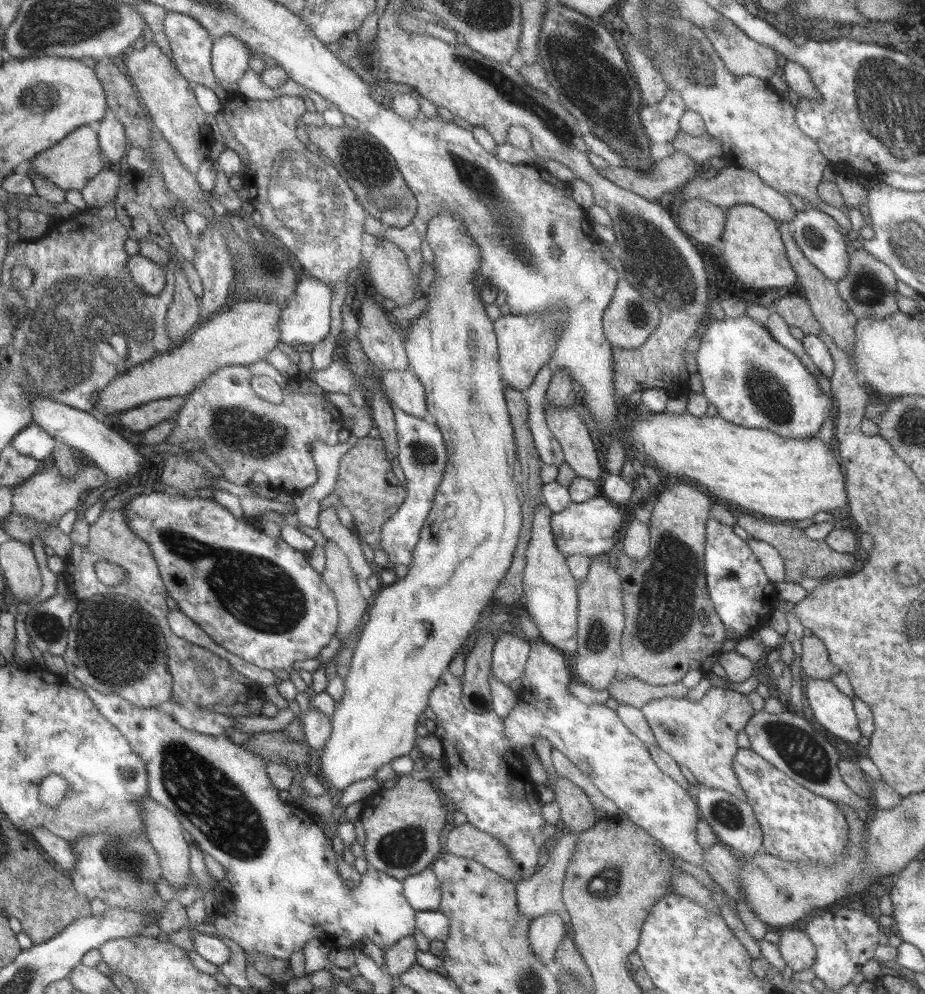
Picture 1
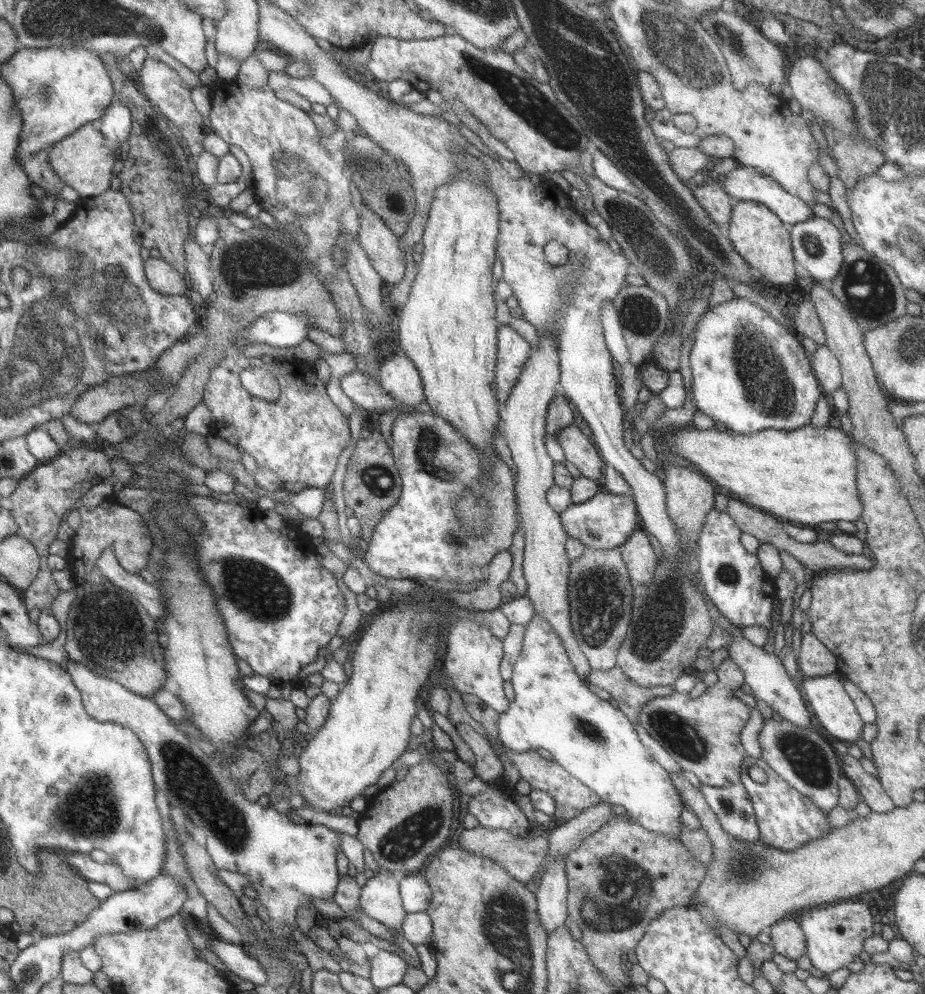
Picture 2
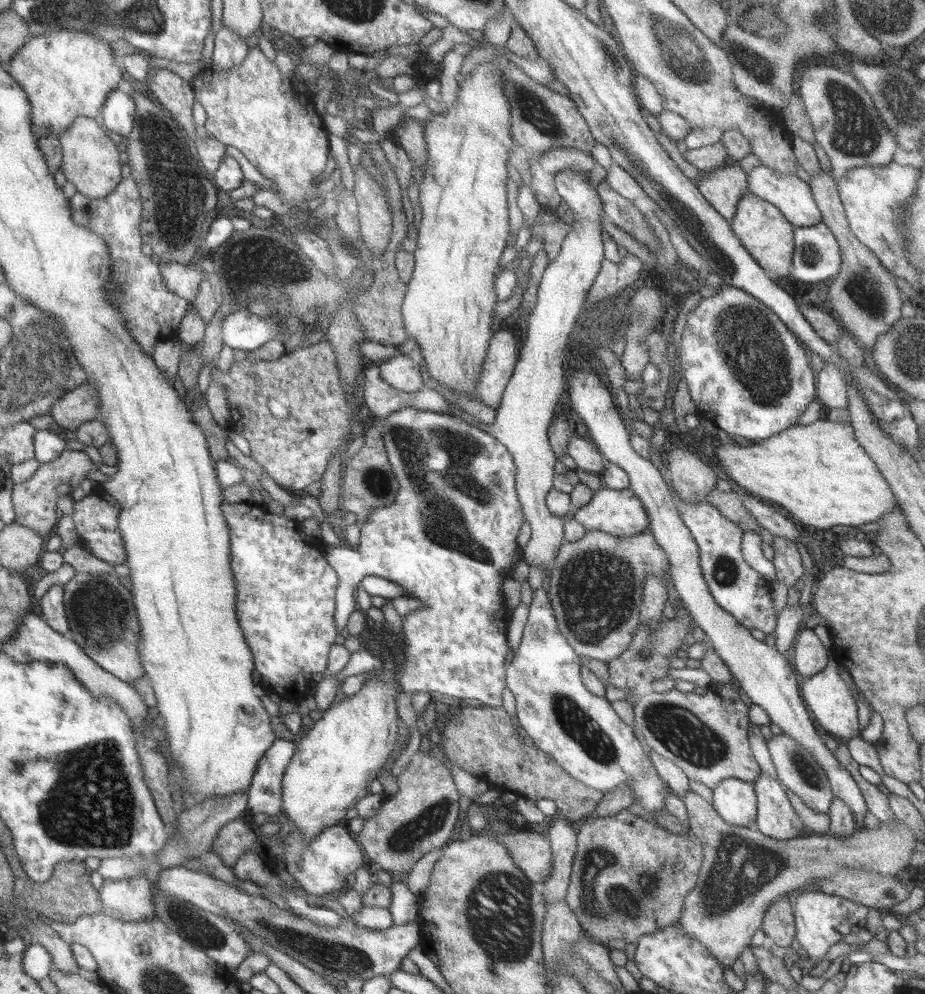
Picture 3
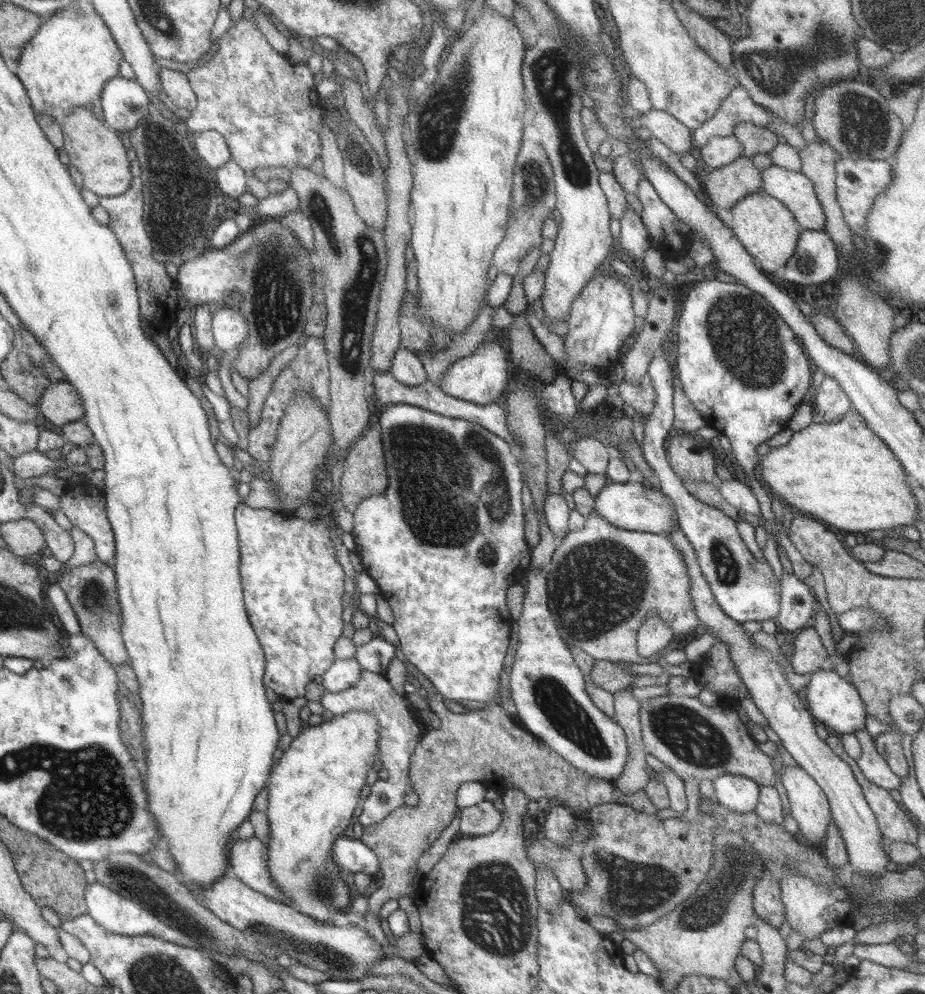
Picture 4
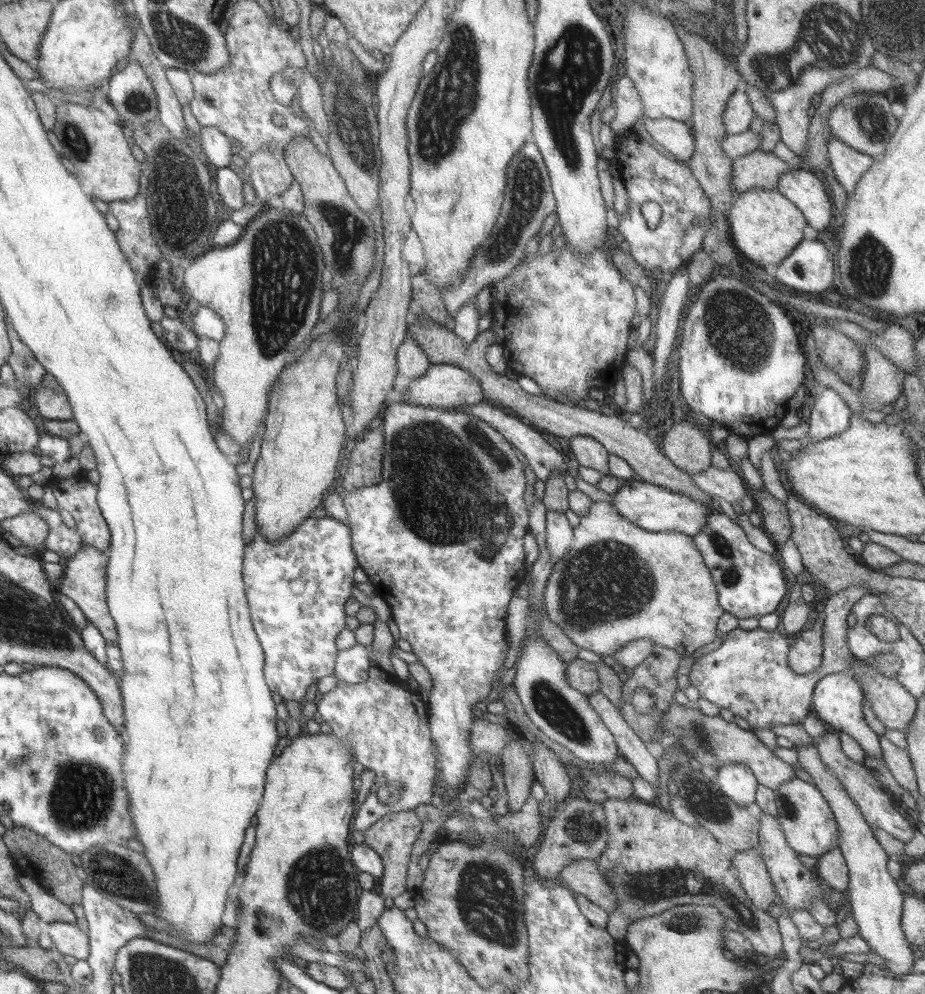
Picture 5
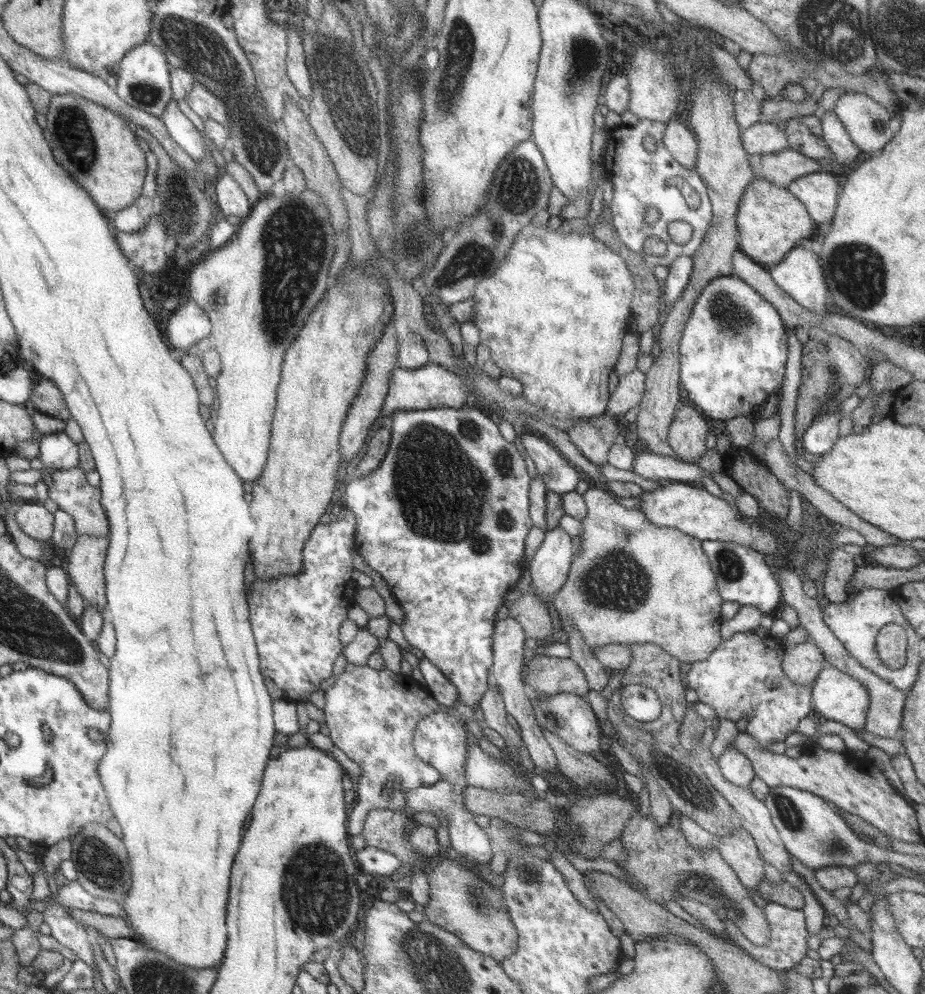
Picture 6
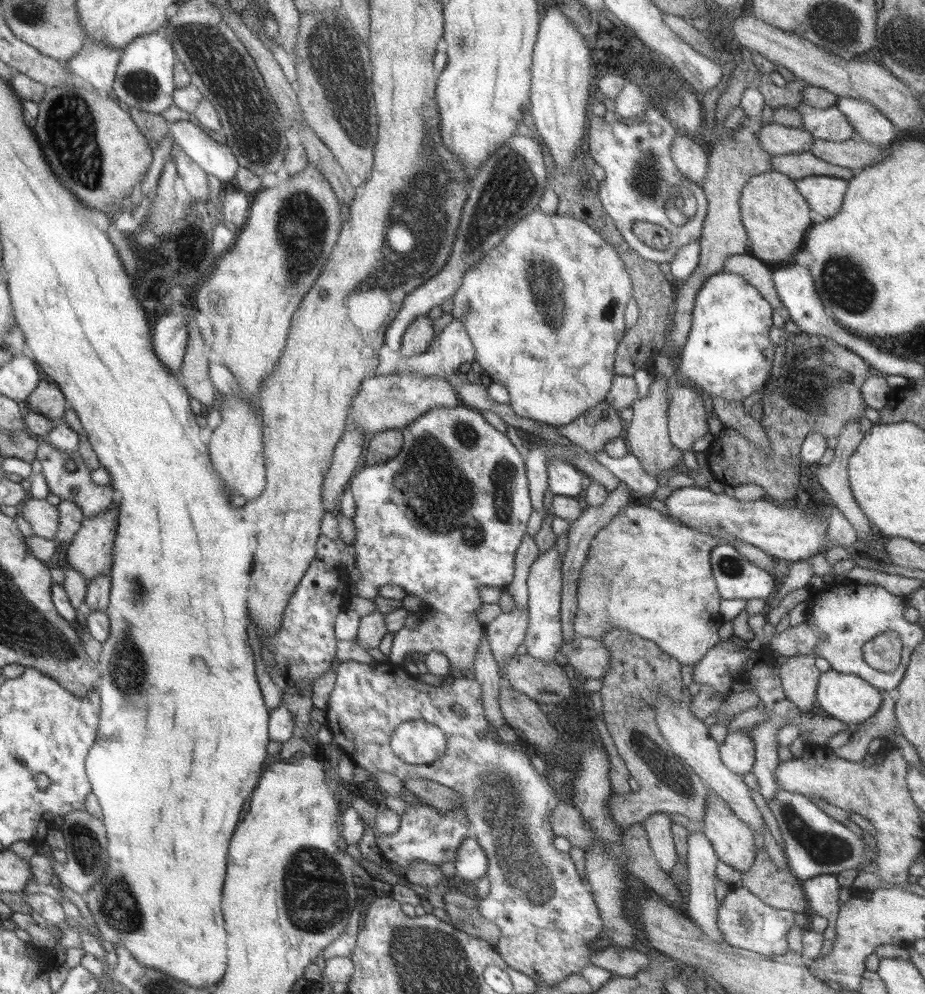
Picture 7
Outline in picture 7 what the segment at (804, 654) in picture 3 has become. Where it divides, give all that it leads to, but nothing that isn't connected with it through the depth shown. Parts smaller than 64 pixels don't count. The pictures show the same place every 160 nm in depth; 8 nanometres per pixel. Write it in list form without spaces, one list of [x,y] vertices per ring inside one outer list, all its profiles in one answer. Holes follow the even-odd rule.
[[[813,655],[791,656],[778,665],[780,686],[792,704],[803,714],[817,711],[816,692],[821,675]]]

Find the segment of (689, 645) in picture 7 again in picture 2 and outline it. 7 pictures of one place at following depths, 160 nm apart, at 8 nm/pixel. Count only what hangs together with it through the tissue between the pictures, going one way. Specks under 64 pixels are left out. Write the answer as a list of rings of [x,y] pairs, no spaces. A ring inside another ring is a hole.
[[[585,547],[582,557],[570,562],[569,601],[572,603],[573,632],[592,671],[612,670],[617,666],[617,652],[632,620],[635,583],[630,579],[620,547],[598,550]]]

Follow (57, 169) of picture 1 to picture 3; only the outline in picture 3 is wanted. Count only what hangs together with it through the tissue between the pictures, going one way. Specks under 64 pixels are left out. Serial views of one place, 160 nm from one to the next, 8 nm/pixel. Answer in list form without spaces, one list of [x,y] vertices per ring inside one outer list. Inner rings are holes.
[[[84,116],[78,117],[68,131],[58,135],[62,145],[62,168],[64,181],[70,181],[76,190],[90,199],[100,199],[116,190],[122,180],[122,166],[120,166],[120,150],[116,142],[112,142],[106,132],[102,130],[99,120]]]

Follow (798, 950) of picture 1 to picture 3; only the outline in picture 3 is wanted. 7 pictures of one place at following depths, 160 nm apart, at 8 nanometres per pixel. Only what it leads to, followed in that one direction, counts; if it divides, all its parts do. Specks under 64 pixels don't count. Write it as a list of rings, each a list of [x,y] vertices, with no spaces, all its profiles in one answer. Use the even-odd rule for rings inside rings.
[[[781,896],[765,912],[761,930],[774,940],[774,944],[788,948],[794,942],[796,929],[790,896]]]

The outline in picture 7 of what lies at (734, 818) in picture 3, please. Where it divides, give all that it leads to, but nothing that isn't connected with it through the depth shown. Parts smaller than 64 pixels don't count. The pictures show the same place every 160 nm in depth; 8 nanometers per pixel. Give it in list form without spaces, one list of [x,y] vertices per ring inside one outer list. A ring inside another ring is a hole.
[[[728,731],[723,745],[719,746],[719,755],[721,761],[732,772],[740,776],[751,772],[755,761],[755,750],[749,731]]]

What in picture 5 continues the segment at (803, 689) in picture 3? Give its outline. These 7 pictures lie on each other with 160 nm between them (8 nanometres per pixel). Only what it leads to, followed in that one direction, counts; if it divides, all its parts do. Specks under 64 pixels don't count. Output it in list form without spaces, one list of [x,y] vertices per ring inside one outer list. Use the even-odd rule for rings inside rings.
[[[838,672],[823,676],[817,682],[813,691],[811,709],[814,709],[819,719],[835,728],[835,732],[847,732],[852,738],[855,738],[867,755],[883,760],[881,751],[883,738],[876,731],[872,730],[865,721],[865,716],[863,715],[864,707],[862,707],[864,698],[865,695],[858,680],[850,672]]]

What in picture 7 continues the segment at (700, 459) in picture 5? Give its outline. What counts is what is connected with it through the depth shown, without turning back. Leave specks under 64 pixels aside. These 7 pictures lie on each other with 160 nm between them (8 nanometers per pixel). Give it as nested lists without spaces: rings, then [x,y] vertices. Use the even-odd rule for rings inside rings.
[[[676,385],[668,407],[669,439],[682,450],[693,450],[694,442],[709,437],[708,410],[694,387]]]

